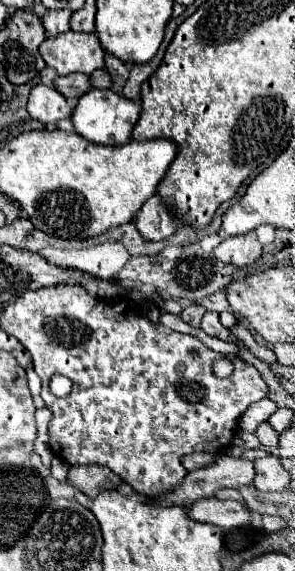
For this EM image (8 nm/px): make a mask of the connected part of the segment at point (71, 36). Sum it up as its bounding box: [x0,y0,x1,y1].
[39,33,103,75]

